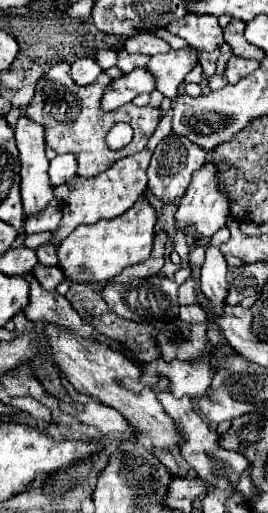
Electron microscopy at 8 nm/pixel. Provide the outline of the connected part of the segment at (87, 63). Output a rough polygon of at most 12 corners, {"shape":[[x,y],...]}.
{"shape":[[77,58],[71,76],[79,86],[87,86],[103,72],[97,58]]}

